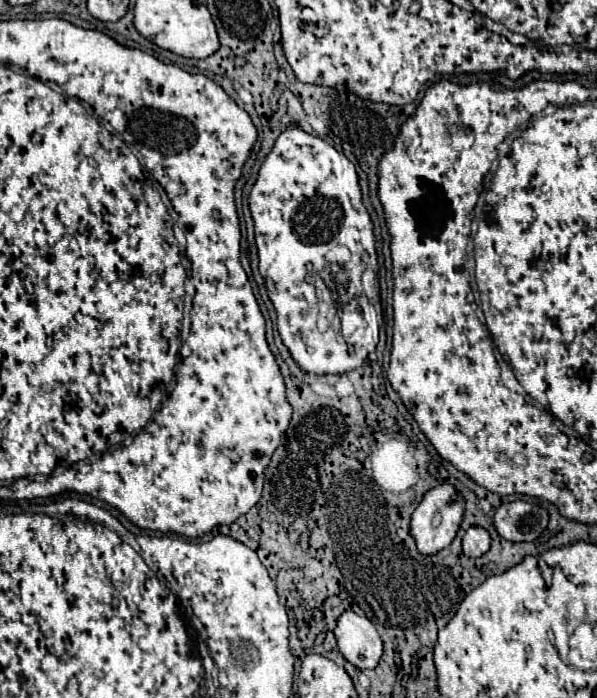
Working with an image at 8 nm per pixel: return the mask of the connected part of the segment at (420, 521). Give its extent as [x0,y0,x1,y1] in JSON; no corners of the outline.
[411,482,465,554]

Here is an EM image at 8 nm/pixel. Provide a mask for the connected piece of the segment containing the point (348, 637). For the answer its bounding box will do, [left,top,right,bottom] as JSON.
[335,610,383,670]

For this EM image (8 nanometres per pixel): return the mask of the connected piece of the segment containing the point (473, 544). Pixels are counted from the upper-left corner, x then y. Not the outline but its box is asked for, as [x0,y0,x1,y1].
[463,526,491,556]

